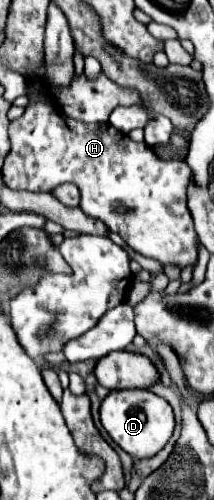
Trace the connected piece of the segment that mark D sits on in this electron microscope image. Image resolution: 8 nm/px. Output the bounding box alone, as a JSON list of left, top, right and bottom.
[101,390,175,458]

